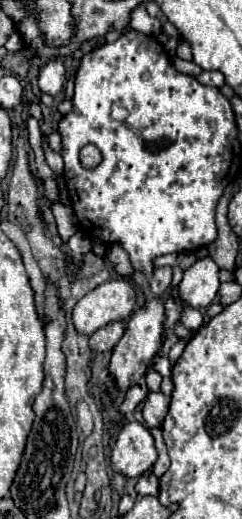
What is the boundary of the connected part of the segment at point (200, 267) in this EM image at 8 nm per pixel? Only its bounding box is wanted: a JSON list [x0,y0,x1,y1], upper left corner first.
[179,258,219,308]

